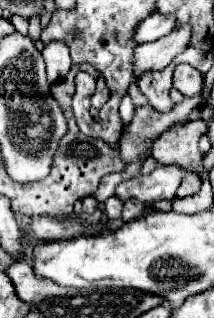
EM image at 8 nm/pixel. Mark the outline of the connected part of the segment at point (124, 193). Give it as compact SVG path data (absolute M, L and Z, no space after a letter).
M176 164L158 166L152 174L136 176L136 178L130 178L130 180L118 184L114 196L122 204L126 200L134 198L146 206L152 206L156 200L172 200L184 174L188 174L188 170L184 170Z

